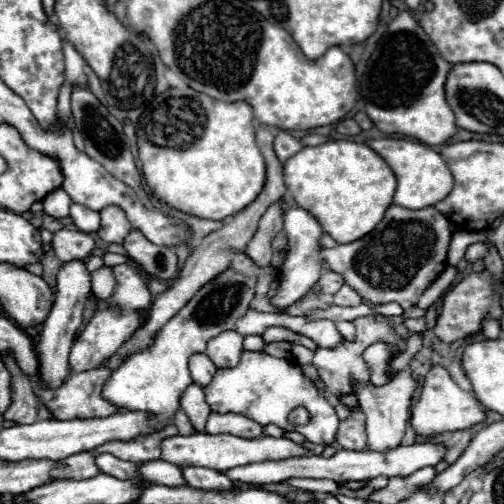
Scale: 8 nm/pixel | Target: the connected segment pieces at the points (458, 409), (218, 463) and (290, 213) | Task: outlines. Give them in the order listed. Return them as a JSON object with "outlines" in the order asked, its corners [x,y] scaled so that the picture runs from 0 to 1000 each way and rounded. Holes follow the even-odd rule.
{"outlines":[[[[861,726],[853,730],[853,738],[841,750],[841,766],[837,766],[837,782],[829,802],[817,810],[817,829],[813,841],[821,849],[821,857],[829,865],[865,865],[865,861],[881,861],[881,857],[901,857],[901,853],[921,853],[933,849],[948,837],[956,837],[960,813],[952,810],[952,802],[944,798],[944,790],[937,782],[925,782],[889,742],[885,730],[877,726]]],[[[377,861],[377,865],[337,865],[325,869],[317,881],[321,893],[321,913],[349,921],[357,929],[365,925],[409,925],[409,929],[425,929],[425,933],[452,933],[476,921],[500,921],[500,917],[516,917],[516,913],[560,913],[571,905],[611,905],[615,897],[607,889],[599,889],[595,881],[571,873],[571,869],[536,869],[536,865],[520,865],[520,869],[504,869],[504,873],[488,873],[488,869],[472,869],[460,861]]],[[[579,409],[575,417],[567,417],[563,425],[563,460],[567,460],[567,472],[571,472],[571,484],[575,484],[575,500],[571,500],[571,512],[560,528],[560,548],[556,548],[556,575],[548,587],[536,591],[540,607],[563,615],[571,611],[575,603],[583,603],[587,595],[595,595],[599,587],[607,587],[623,563],[627,563],[627,548],[635,548],[635,540],[643,540],[639,524],[635,524],[635,472],[643,464],[643,456],[635,452],[631,437],[603,413],[595,409]],[[571,548],[571,556],[567,556]]]]}

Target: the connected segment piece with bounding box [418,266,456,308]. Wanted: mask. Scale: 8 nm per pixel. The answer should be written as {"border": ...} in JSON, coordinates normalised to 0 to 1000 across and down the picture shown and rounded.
{"border":[[[889,528],[889,532],[873,544],[873,552],[861,556],[861,560],[853,563],[853,571],[837,583],[837,591],[833,591],[829,603],[833,603],[837,611],[857,607],[857,603],[877,587],[877,579],[889,571],[889,563],[893,563],[893,556],[901,552],[901,544],[905,544],[905,532],[901,532],[901,528]]]}

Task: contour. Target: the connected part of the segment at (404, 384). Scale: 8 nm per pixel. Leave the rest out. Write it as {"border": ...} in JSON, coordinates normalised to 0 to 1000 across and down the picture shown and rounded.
{"border":[[[813,730],[794,734],[782,746],[782,754],[770,758],[766,766],[758,766],[758,770],[746,770],[746,766],[738,766],[730,758],[710,758],[710,754],[698,754],[694,766],[698,766],[698,778],[702,778],[718,817],[726,821],[730,893],[766,897],[774,889],[794,885],[794,873],[802,865],[806,841],[810,841],[810,829],[813,829],[813,794],[817,794],[817,782],[821,782],[825,766],[829,766],[829,758],[817,754]]]}

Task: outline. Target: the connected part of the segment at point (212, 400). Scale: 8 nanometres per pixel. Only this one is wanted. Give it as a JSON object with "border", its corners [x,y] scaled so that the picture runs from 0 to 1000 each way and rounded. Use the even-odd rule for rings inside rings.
{"border":[[[484,698],[472,726],[440,730],[429,738],[421,758],[405,770],[405,782],[421,817],[437,817],[437,821],[468,817],[468,821],[484,821],[488,829],[520,845],[548,841],[560,853],[587,853],[611,877],[627,877],[627,881],[663,877],[675,841],[667,813],[647,794],[647,786],[603,746],[599,726],[587,726],[579,710],[571,718],[560,710],[532,706],[528,698]],[[587,806],[603,806],[615,817],[611,841],[583,845],[571,837],[571,821]]]}

